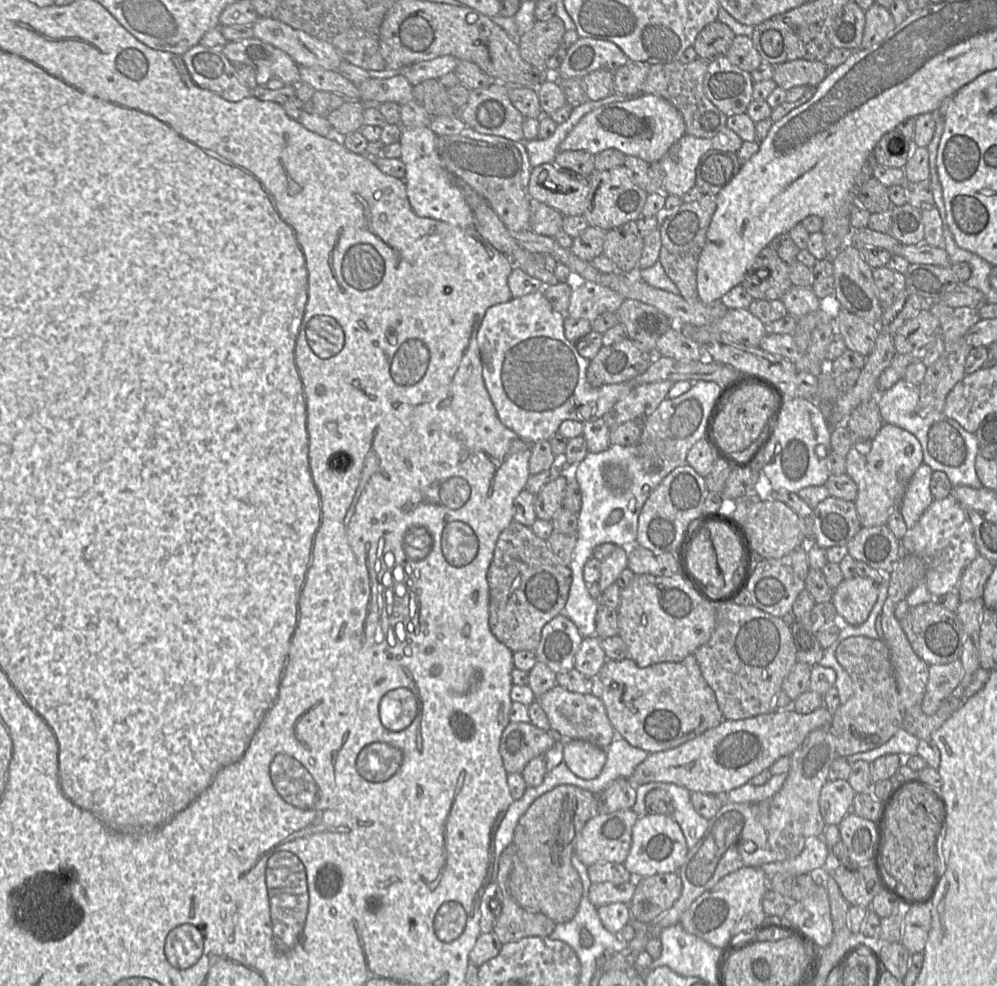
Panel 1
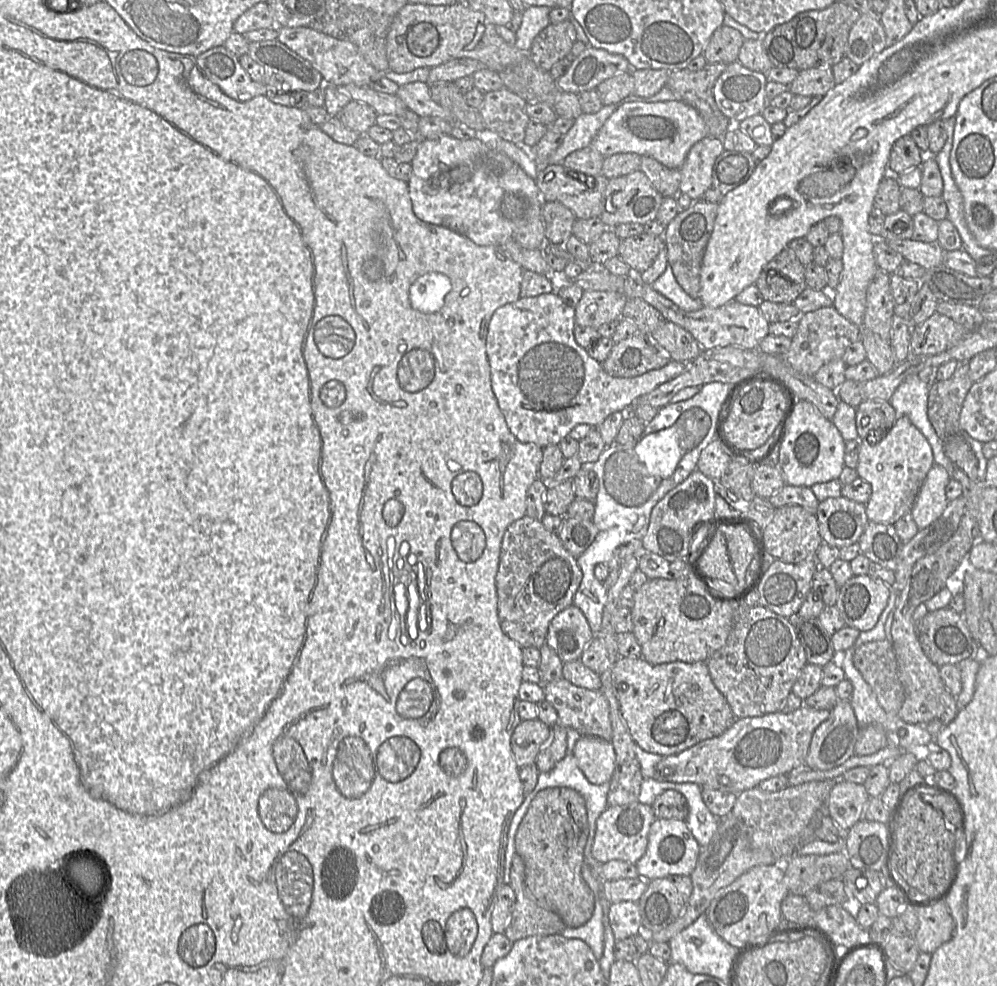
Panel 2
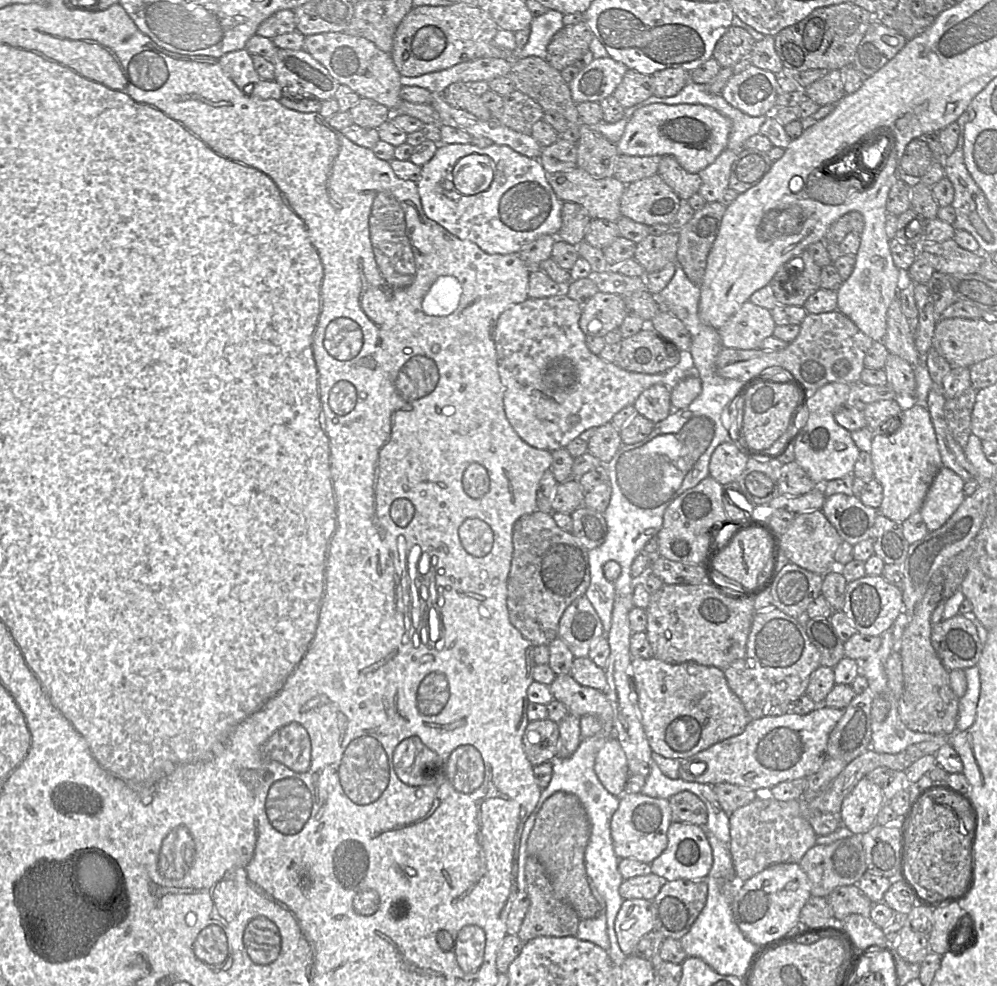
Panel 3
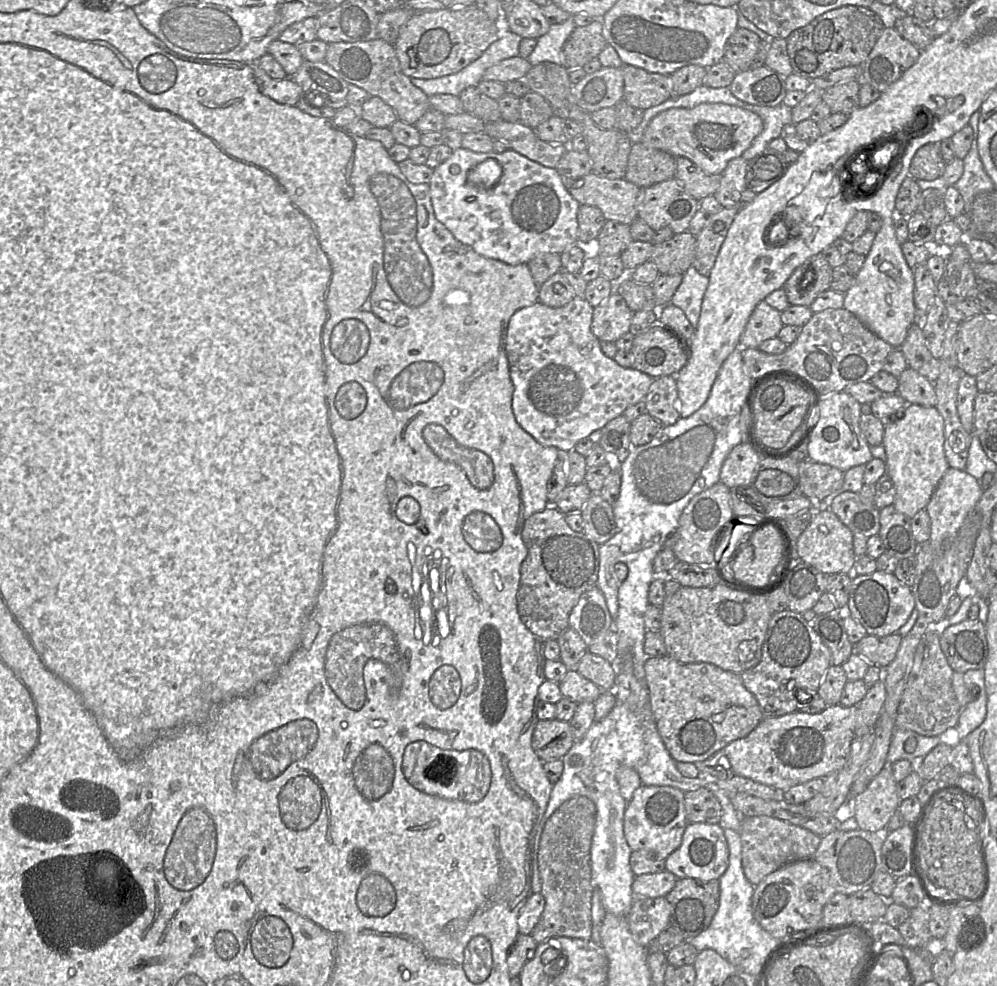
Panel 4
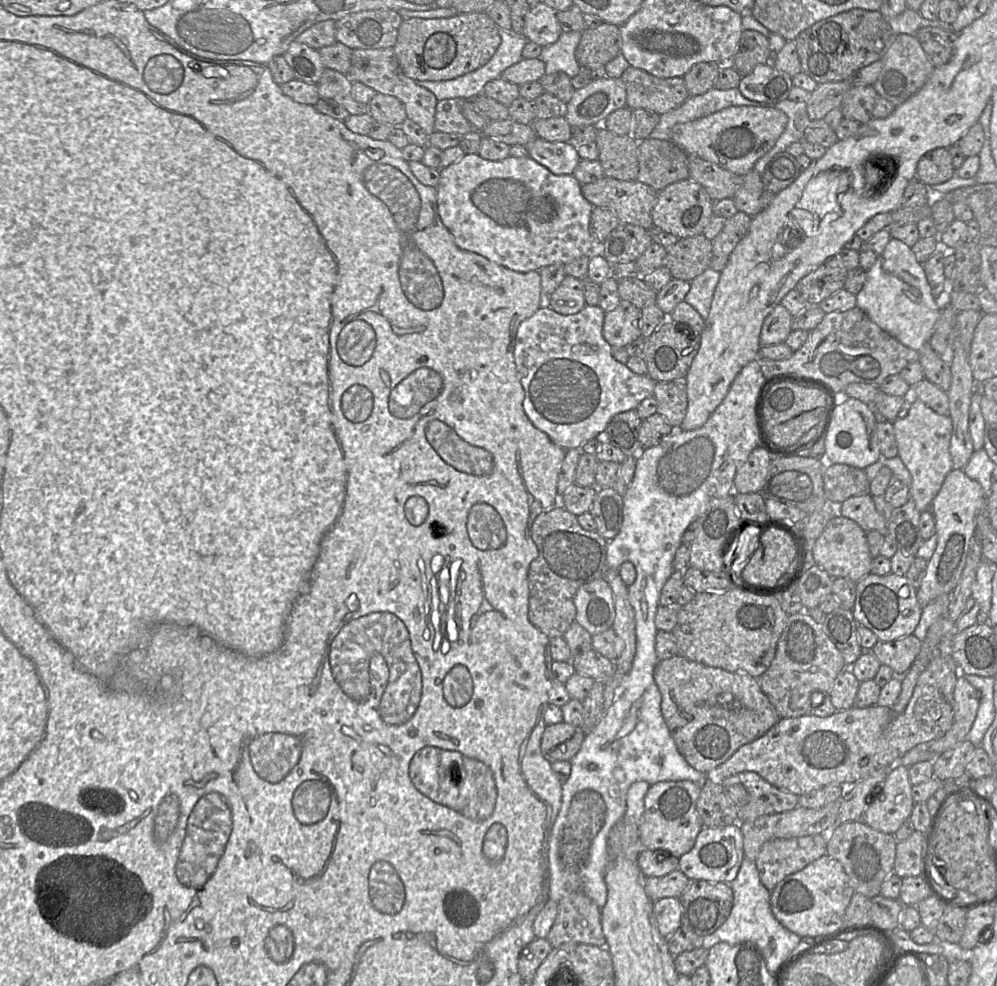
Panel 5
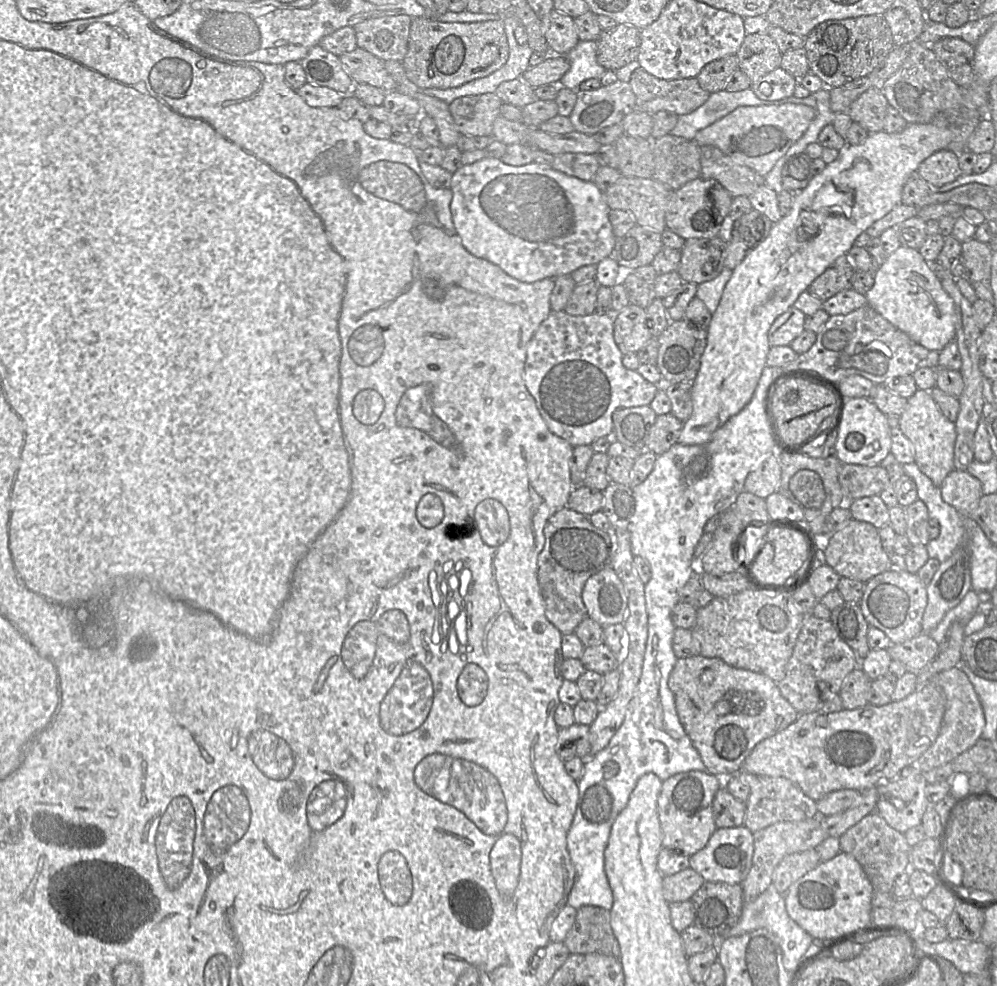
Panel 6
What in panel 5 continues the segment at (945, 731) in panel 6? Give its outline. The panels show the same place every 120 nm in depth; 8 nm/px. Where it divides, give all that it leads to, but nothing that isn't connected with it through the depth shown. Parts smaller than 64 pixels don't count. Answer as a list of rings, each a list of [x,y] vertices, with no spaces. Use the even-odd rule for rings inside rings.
[[[959,676],[954,687],[954,721],[951,728],[929,744],[931,752],[941,755],[966,740],[979,707],[979,691],[964,676]]]

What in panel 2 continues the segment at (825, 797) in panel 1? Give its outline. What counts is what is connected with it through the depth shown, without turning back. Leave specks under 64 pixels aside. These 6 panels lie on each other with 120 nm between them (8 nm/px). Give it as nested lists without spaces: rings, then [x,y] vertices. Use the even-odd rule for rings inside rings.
[[[838,780],[826,801],[826,813],[843,830],[849,830],[863,818],[869,798],[863,784]]]

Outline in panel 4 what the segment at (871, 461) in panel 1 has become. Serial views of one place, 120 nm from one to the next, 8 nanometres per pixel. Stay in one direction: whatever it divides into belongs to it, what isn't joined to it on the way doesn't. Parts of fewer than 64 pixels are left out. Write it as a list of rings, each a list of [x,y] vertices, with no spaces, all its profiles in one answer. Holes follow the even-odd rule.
[[[907,404],[902,419],[886,424],[882,446],[886,452],[886,474],[895,489],[894,508],[914,517],[925,510],[944,473],[950,468],[944,453],[944,420],[935,407]]]

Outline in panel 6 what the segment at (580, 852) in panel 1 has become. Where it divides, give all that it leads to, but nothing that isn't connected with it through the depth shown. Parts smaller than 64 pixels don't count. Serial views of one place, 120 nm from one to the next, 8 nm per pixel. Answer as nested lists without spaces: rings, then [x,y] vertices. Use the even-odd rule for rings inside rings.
[[[687,771],[674,774],[662,782],[661,791],[657,799],[657,811],[662,831],[662,846],[681,850],[690,856],[703,849],[713,832],[717,829],[712,811],[712,802],[717,790],[721,787],[720,779],[723,780],[722,787],[726,790],[725,775],[713,775],[708,771]]]

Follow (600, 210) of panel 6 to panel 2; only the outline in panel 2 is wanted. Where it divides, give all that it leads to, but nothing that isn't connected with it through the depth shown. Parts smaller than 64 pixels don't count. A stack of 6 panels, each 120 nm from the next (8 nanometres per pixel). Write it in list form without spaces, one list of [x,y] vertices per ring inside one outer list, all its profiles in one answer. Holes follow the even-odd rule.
[[[442,135],[436,139],[419,139],[416,155],[410,164],[412,174],[407,184],[414,214],[424,222],[457,232],[477,245],[499,246],[501,241],[512,238],[514,232],[527,221],[541,217],[541,208],[546,201],[542,198],[535,180],[507,155],[493,149],[487,143],[486,137],[460,140],[450,135]],[[439,178],[441,182],[439,187],[435,188],[433,184]]]

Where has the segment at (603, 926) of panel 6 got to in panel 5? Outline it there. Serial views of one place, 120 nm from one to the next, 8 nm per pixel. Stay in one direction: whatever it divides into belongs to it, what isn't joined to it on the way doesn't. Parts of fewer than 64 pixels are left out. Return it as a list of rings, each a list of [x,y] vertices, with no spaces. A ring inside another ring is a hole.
[[[581,890],[568,893],[558,901],[555,921],[545,939],[553,948],[566,943],[606,947],[601,908]]]

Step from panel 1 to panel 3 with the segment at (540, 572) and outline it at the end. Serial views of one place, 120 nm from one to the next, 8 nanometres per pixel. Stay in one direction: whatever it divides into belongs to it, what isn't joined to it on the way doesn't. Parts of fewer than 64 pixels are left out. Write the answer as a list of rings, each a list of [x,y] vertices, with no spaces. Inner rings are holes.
[[[534,511],[513,526],[513,554],[507,579],[507,608],[511,624],[534,646],[550,644],[558,637],[559,621],[566,608],[583,596],[590,585],[589,549],[571,533],[559,528],[552,513]]]

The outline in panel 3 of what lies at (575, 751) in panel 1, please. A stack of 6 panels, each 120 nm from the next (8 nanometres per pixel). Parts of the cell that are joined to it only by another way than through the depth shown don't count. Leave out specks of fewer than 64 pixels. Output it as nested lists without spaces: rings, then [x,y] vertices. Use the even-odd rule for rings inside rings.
[[[609,737],[596,753],[594,771],[609,793],[617,797],[624,794],[628,765],[626,755],[615,737]]]

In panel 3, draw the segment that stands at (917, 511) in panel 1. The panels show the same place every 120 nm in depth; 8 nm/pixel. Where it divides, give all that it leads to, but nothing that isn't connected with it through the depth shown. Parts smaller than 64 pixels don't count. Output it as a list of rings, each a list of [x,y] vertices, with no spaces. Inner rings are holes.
[[[945,466],[936,474],[919,510],[928,531],[939,529],[965,499],[965,481]]]

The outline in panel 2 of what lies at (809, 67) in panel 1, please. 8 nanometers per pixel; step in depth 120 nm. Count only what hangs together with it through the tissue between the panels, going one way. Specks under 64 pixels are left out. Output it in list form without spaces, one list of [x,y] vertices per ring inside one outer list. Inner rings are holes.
[[[831,67],[800,70],[788,86],[793,95],[823,97],[836,85]]]

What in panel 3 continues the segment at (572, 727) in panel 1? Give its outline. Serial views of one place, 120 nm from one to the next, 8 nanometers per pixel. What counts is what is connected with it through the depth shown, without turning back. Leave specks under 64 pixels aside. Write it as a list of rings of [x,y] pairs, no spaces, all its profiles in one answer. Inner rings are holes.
[[[569,674],[556,676],[549,685],[549,690],[553,699],[566,707],[568,714],[579,718],[593,715],[603,722],[604,728],[612,728],[613,710],[604,692],[578,684]]]

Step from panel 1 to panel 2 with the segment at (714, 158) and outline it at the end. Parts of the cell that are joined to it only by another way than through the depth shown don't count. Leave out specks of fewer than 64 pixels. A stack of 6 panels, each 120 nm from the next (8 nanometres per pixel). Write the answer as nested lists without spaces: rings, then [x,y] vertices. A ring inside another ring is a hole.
[[[724,150],[713,166],[712,188],[725,195],[743,184],[751,176],[758,162],[749,152]]]

